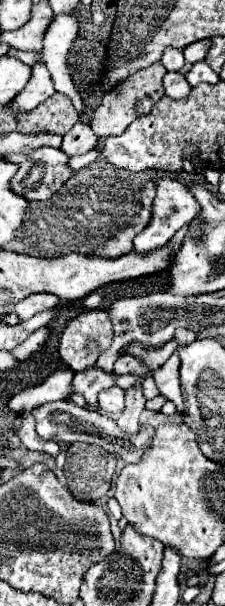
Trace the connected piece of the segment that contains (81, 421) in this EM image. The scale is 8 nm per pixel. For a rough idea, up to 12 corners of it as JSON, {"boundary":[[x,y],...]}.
{"boundary":[[70,399],[32,411],[36,433],[60,445],[98,445],[140,461],[152,425],[122,431],[114,419]]}

